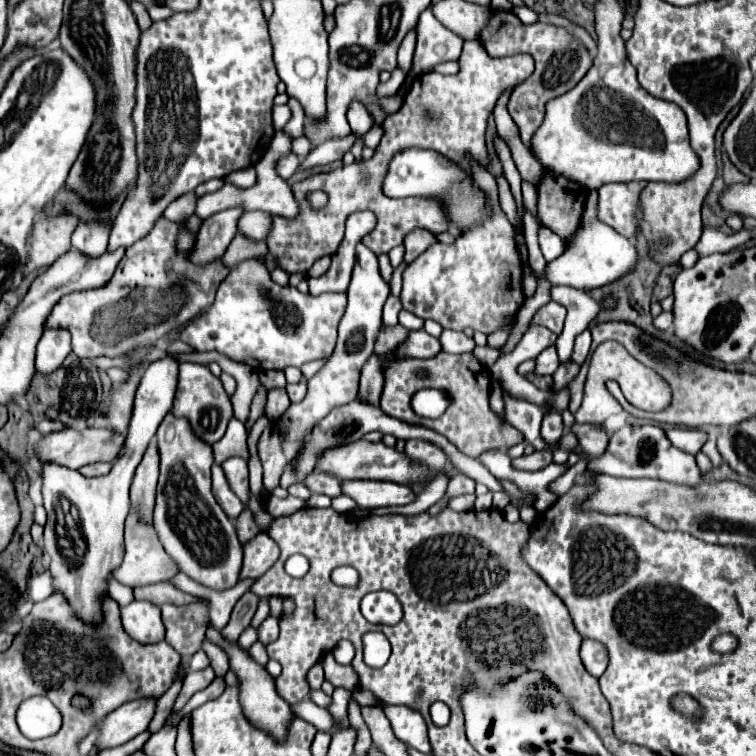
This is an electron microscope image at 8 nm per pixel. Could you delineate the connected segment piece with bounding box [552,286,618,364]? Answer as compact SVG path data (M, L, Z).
M552 286L552 300L560 302L568 310L564 330L554 344L560 364L570 362L574 338L578 334L582 334L602 310L610 310L618 304L616 298L608 298L606 302L598 304L590 294L576 290L576 288L570 288L570 286Z

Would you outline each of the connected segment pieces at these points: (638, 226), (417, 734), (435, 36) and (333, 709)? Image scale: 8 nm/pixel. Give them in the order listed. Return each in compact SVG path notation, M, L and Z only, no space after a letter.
M604 184L598 188L598 220L612 226L628 240L636 240L642 232L640 194L632 192L628 184Z
M384 706L384 712L388 720L392 722L392 730L398 740L404 744L414 746L416 750L430 754L430 742L428 742L428 732L426 732L426 722L420 716L420 712L408 708L408 706Z
M426 8L420 14L416 26L416 52L412 62L414 74L424 74L434 70L436 64L458 60L462 52L462 36L456 36L450 28L444 28L440 20L436 20L432 8Z
M336 688L336 692L332 694L332 702L328 706L328 712L332 714L334 720L334 730L344 730L350 728L348 724L348 704L350 704L352 692L346 688Z

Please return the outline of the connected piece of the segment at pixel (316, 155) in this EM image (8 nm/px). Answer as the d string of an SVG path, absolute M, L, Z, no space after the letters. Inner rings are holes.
M346 136L346 138L332 138L326 144L320 144L316 148L310 150L310 154L302 160L300 170L308 170L308 168L316 168L316 166L326 166L332 164L336 160L342 160L344 152L350 150L354 142L354 136Z

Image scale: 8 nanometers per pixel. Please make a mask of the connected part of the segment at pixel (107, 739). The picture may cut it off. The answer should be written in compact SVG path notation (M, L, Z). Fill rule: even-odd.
M132 700L108 714L100 726L100 736L94 746L98 750L116 748L144 732L154 716L156 700Z

